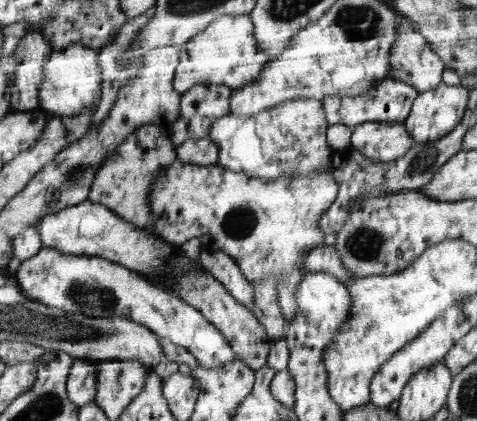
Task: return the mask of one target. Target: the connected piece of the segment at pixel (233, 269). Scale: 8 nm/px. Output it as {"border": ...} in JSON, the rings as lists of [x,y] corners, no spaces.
{"border":[[[220,250],[214,253],[201,252],[197,260],[202,268],[210,272],[238,303],[252,311],[256,298],[254,285],[245,278],[245,274],[233,257]]]}

